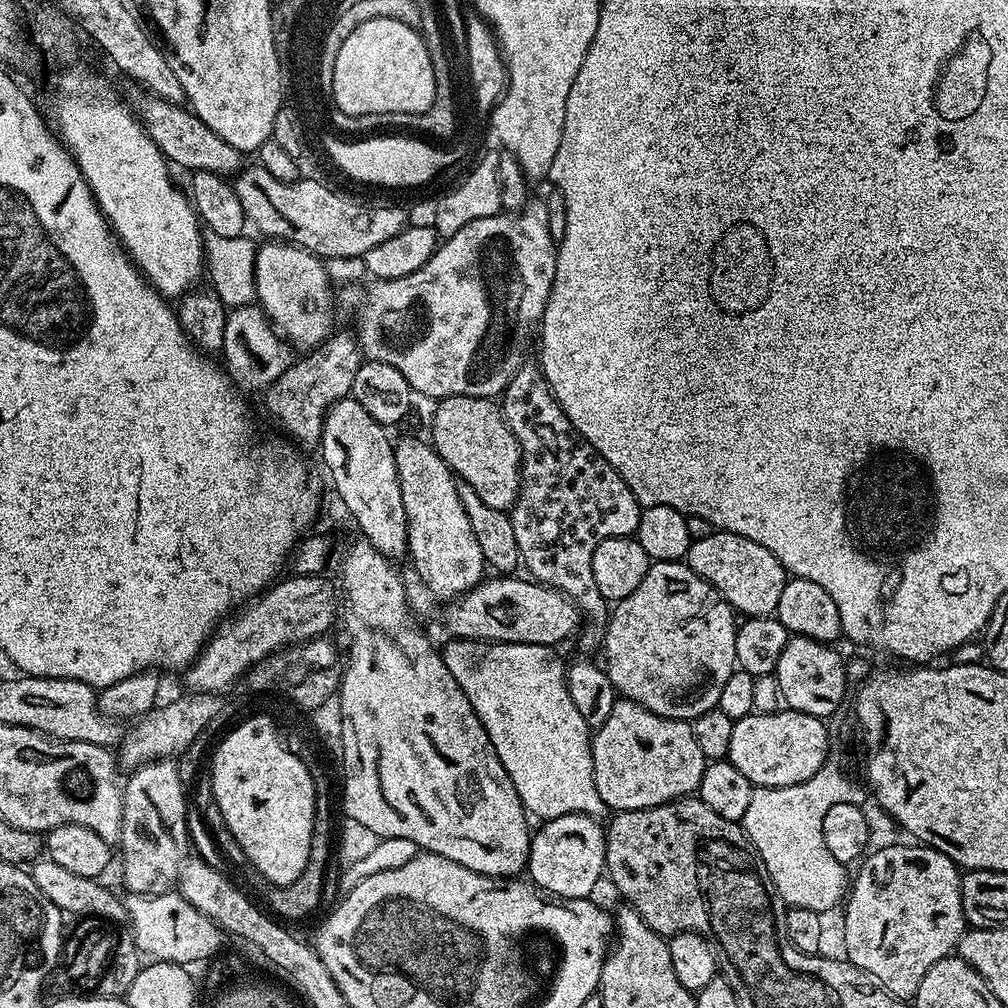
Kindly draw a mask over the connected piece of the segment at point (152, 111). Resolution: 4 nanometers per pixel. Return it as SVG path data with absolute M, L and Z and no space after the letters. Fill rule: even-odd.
M148 94L138 107L140 123L150 134L154 146L158 146L169 165L177 169L188 168L189 173L213 172L225 178L235 177L236 173L245 167L245 157L230 142L218 138L214 130L206 126L196 116L196 113L185 107L184 104L171 104L162 98Z

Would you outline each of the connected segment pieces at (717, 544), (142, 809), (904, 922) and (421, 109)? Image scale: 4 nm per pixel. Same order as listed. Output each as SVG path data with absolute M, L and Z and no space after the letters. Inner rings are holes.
M713 530L710 538L691 541L686 553L686 563L694 570L694 574L712 585L741 617L773 615L778 606L778 598L782 598L786 583L784 567L770 550L766 550L766 546L750 542L750 538L745 536Z
M165 758L163 760L151 760L149 764L142 765L141 768L135 769L131 773L132 776L123 785L122 791L124 794L124 805L122 806L122 830L120 831L120 838L118 841L118 864L120 860L120 872L124 875L124 884L129 889L129 893L137 896L157 896L160 892L167 892L177 883L179 878L179 868L183 865L184 860L190 856L188 851L188 808L190 812L190 804L184 801L184 794L186 794L186 787L182 784L176 769L177 761L172 758ZM144 824L152 824L152 836L148 833L148 828Z
M916 842L907 843L888 844L877 852L869 851L855 869L856 876L854 872L843 905L844 948L848 951L845 952L846 958L854 966L866 970L866 974L870 974L891 996L899 1000L915 997L922 978L926 978L926 970L953 955L956 943L966 931L960 893L961 869L936 848L921 846Z
M374 18L370 22L362 22L362 26L358 26L358 30L354 30L350 38L343 42L342 50L338 50L338 58L334 62L331 103L348 115L401 112L418 116L429 111L435 98L434 72L437 70L431 54L425 37L417 29L394 18Z

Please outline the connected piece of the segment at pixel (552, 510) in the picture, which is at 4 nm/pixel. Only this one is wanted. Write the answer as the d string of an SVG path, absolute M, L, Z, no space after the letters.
M539 363L521 364L504 388L503 400L504 420L520 447L520 492L516 495L510 515L523 567L528 567L527 575L533 581L547 584L574 601L586 621L578 641L584 648L599 649L610 615L610 604L602 590L598 590L598 582L594 582L594 550L598 550L606 538L632 536L639 526L642 506L634 498L630 486L626 486L626 482L622 482L619 474L612 469L610 462L599 456L594 446L590 446L584 435L564 417L562 406L548 387Z

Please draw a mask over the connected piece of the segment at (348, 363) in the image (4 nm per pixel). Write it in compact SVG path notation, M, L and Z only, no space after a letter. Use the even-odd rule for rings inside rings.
M333 331L332 335L323 344L309 351L302 360L297 359L277 380L264 390L264 408L268 416L288 436L293 436L300 444L319 445L320 435L324 429L324 415L333 404L345 399L351 393L354 386L354 378L357 377L360 365L366 357L360 351L360 341L351 331Z

